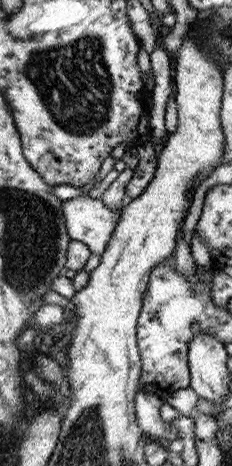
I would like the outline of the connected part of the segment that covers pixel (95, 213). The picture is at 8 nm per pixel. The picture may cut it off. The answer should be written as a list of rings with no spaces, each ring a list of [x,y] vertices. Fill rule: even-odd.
[[[77,196],[61,202],[67,235],[87,245],[90,254],[100,257],[109,243],[120,209],[105,207],[99,198]]]

